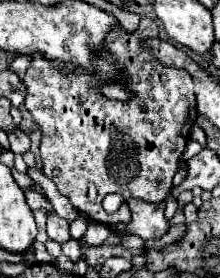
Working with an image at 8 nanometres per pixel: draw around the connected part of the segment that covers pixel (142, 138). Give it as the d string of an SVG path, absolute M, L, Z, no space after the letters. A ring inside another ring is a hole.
M143 17L135 33L127 33L117 25L105 39L121 67L121 75L129 75L131 99L127 103L103 97L97 91L101 81L97 73L91 77L81 71L65 75L41 55L33 55L23 77L27 85L25 107L43 131L39 147L43 173L79 213L107 227L131 221L127 203L115 213L107 213L101 207L107 193L119 193L125 199L139 197L147 203L161 203L167 197L187 145L189 129L197 119L191 75L185 69L167 67L157 61L145 43L157 35L157 21Z

